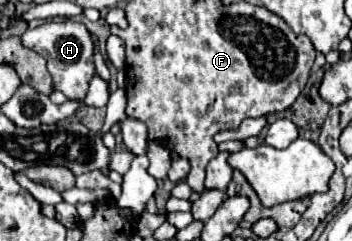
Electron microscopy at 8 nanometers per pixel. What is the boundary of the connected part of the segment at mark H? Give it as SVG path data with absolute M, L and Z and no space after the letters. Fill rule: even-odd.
M69 20L65 24L45 24L45 26L27 30L21 36L21 40L27 48L35 50L47 60L47 68L53 76L55 90L61 90L69 100L81 102L85 98L89 80L95 74L95 66L93 66L93 38L81 22Z

